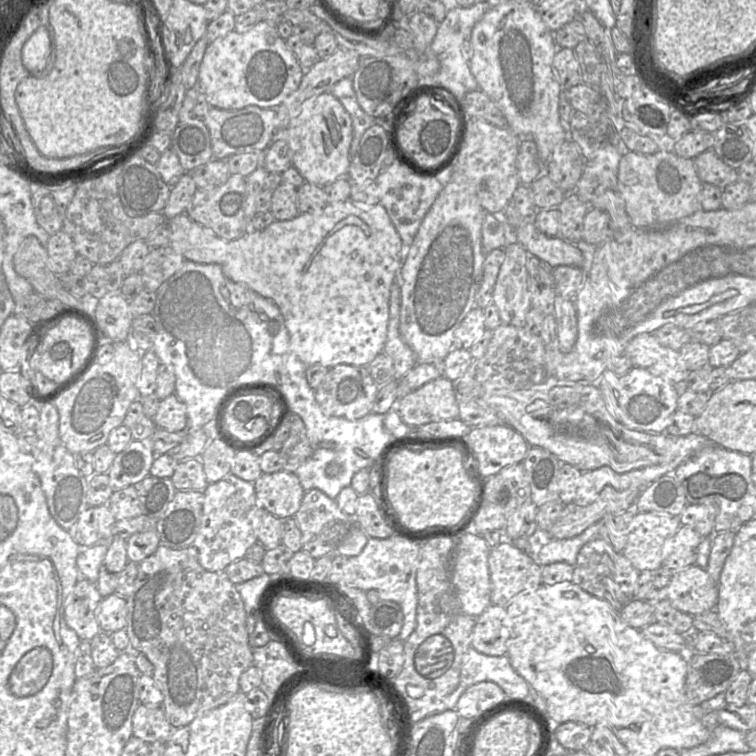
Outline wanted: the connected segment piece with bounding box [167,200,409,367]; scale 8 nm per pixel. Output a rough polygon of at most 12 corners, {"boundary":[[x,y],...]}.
{"boundary":[[350,200],[226,241],[185,260],[273,301],[306,365],[367,366],[409,247]]}

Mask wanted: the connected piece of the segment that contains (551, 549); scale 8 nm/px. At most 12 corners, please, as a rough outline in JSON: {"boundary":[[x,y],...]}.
{"boundary":[[598,523],[572,538],[544,539],[535,561],[573,566]]}

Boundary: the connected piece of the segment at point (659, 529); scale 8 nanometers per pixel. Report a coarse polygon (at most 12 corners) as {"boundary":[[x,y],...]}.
{"boundary":[[636,513],[621,553],[638,571],[663,565],[681,525],[668,513]]}

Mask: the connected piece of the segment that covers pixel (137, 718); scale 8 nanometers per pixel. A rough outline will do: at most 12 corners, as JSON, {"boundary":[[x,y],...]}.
{"boundary":[[139,706],[133,736],[168,741],[172,725],[160,707]]}

